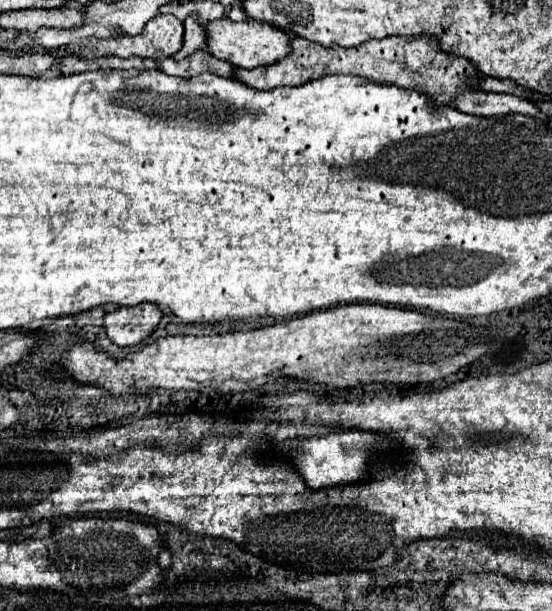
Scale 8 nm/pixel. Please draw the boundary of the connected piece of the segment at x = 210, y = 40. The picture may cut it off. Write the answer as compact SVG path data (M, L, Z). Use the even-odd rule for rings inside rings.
M222 18L222 20L208 22L204 30L206 30L206 46L210 54L238 68L266 66L282 60L286 52L290 52L290 40L286 38L286 34L266 22L256 22L256 20L234 22L230 18Z

